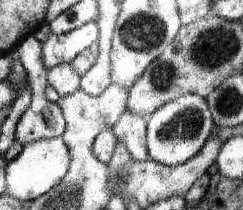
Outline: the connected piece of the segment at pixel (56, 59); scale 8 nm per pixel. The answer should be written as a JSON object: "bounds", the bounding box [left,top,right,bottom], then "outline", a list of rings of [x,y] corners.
{"bounds":[41,21,99,70],"outline":[[[90,21],[78,26],[64,35],[48,33],[46,41],[42,41],[41,52],[47,70],[62,63],[71,63],[79,53],[88,49],[99,35],[96,22]]]}

